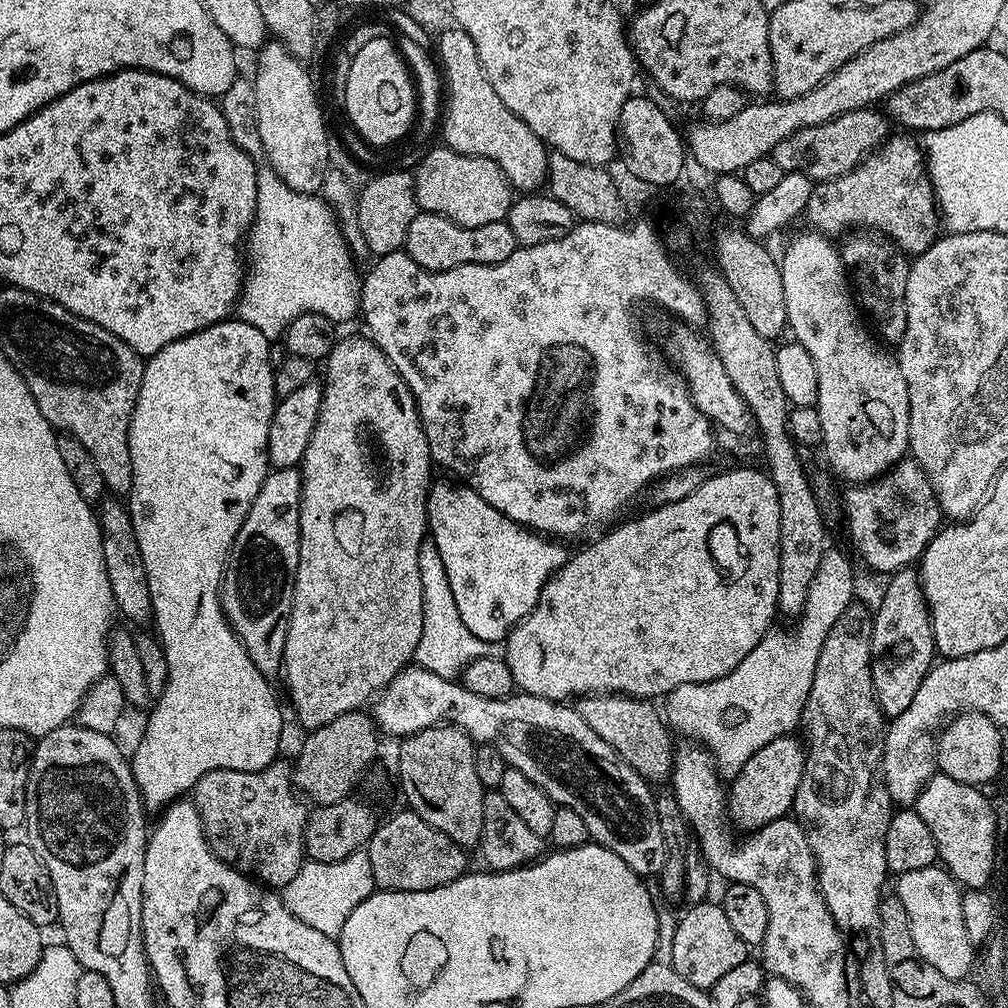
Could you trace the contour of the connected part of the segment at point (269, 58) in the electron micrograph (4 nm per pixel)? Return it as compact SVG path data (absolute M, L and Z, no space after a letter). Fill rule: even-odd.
M275 42L265 43L263 47L255 53L255 56L256 76L254 75L254 83L256 93L258 94L258 134L262 134L262 146L264 147L263 159L278 174L278 178L282 178L282 182L286 182L286 186L290 186L290 190L309 194L319 193L324 184L324 179L330 171L330 165L328 165L328 128L324 125L324 112L320 109L319 102L316 101L316 90L318 94L318 88L312 85L312 76L304 69L305 65L298 58L294 58L294 54L290 54L290 50L286 50L284 44L277 44Z

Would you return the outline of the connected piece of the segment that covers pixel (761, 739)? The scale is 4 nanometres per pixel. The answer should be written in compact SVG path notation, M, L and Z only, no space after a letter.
M829 550L825 552L822 562L818 562L818 574L814 574L814 582L810 582L810 594L806 594L806 606L800 613L796 624L789 632L776 632L777 630L769 630L762 638L762 642L758 642L758 646L754 646L754 650L750 650L750 654L746 654L746 658L742 658L742 662L738 662L738 666L734 666L734 670L730 670L730 674L726 674L722 678L714 678L706 683L686 683L683 686L675 687L674 690L665 697L666 710L664 709L664 718L668 726L679 733L682 732L684 737L691 738L693 741L700 743L711 753L713 760L716 762L717 769L724 778L734 778L742 770L742 766L746 762L750 762L750 758L754 758L754 754L758 754L758 750L762 750L762 746L774 742L774 738L786 736L795 733L801 727L800 716L804 713L806 706L806 698L810 694L810 684L814 682L815 667L818 666L818 656L822 654L822 644L826 642L826 636L830 634L830 630L838 618L842 618L842 614L854 603L852 596L856 592L855 584L856 576L852 573L852 564L840 552Z

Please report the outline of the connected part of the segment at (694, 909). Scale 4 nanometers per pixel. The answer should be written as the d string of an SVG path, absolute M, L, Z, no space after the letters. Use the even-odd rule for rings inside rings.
M719 903L694 904L687 910L689 912L677 922L672 932L670 963L675 972L690 982L690 986L711 990L718 978L725 977L734 966L742 966L742 962L749 959L750 946L738 938Z

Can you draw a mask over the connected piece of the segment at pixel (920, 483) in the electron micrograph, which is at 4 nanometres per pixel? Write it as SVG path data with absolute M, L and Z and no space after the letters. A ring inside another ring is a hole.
M911 458L898 461L883 476L867 484L845 488L848 489L844 492L844 512L848 515L848 536L852 539L852 548L876 572L891 574L919 561L926 546L942 527L940 503L935 490L932 489L930 478L922 470L922 466Z

